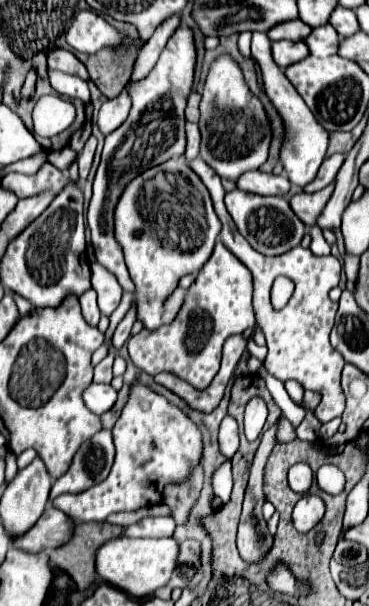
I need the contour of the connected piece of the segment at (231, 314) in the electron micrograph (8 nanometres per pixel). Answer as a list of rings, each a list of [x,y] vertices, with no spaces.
[[[218,239],[212,257],[204,263],[204,269],[196,273],[194,283],[188,287],[176,319],[168,327],[154,331],[142,329],[138,335],[130,337],[128,351],[134,365],[150,375],[174,371],[174,375],[196,389],[206,389],[220,369],[224,341],[230,335],[244,333],[246,329],[254,329],[252,275]]]

